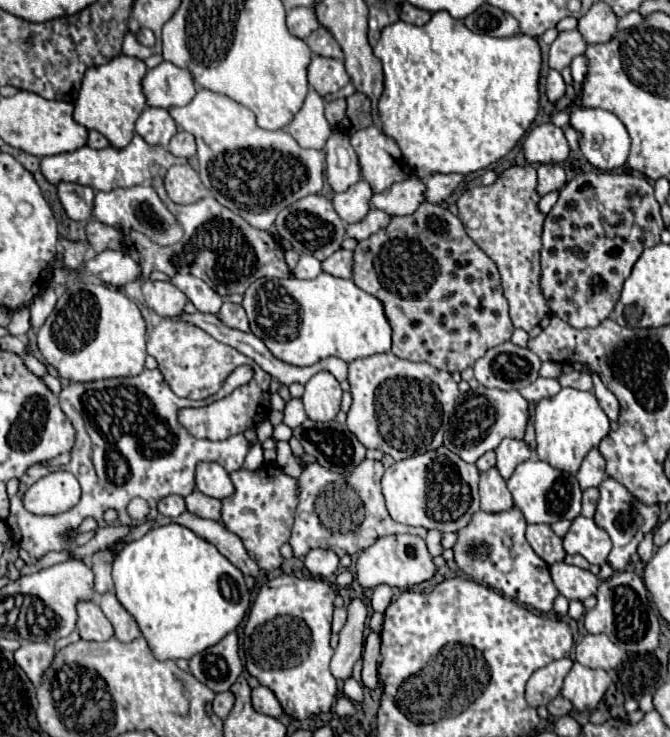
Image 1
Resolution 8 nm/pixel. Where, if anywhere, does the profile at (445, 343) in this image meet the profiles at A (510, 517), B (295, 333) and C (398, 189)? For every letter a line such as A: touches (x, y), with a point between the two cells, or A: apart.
A: apart
B: touches (382, 309)
C: touches (409, 213)

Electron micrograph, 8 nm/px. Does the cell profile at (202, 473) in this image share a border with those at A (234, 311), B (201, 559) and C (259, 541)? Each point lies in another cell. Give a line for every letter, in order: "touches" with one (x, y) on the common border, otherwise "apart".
A: apart
B: apart
C: touches (232, 485)

